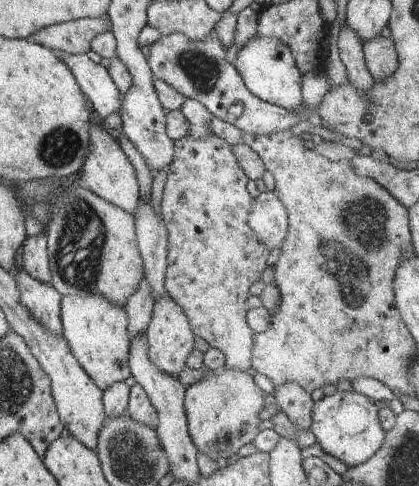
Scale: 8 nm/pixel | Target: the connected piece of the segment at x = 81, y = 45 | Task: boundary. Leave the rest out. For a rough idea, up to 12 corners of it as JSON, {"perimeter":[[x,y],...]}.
{"perimeter":[[108,16],[57,23],[30,40],[50,51],[78,55],[111,31]]}

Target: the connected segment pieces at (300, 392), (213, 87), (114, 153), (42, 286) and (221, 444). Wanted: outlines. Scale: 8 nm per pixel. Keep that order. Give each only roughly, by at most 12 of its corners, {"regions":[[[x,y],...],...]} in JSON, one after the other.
{"regions":[[[297,383],[275,390],[294,427],[311,429],[315,402]],[[215,30],[152,45],[156,79],[248,135],[308,120],[254,96]],[[97,118],[77,179],[134,216],[136,172]],[[24,270],[16,274],[20,305],[63,336],[61,295]],[[246,371],[186,387],[195,448],[229,458],[262,431],[264,392]]]}

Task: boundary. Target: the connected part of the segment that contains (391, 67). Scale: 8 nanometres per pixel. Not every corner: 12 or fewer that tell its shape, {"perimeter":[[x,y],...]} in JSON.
{"perimeter":[[379,35],[363,46],[376,83],[388,81],[399,66],[393,40]]}

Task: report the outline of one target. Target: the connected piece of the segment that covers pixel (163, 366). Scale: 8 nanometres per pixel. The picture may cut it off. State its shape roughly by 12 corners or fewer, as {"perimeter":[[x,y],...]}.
{"perimeter":[[168,294],[155,302],[149,362],[180,377],[195,350],[184,312]]}

